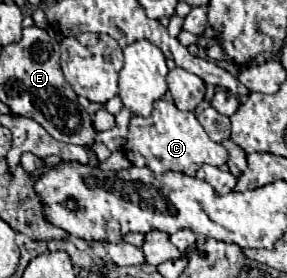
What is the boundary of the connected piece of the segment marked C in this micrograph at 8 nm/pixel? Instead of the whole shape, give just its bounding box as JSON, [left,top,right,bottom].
[124,99,228,175]

